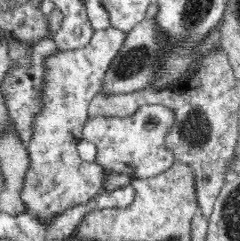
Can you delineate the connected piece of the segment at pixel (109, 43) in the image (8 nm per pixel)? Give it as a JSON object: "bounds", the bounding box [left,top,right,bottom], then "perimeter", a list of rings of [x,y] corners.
{"bounds":[21,27,126,220],"perimeter":[[[111,27],[107,30],[94,31],[90,45],[72,51],[59,50],[44,60],[44,84],[40,92],[44,109],[41,117],[35,119],[33,125],[33,139],[27,147],[30,167],[21,191],[21,200],[25,204],[25,212],[43,220],[51,220],[68,207],[87,203],[93,196],[102,191],[104,168],[97,162],[87,163],[79,157],[77,144],[82,139],[82,130],[88,118],[88,107],[94,104],[93,100],[100,94],[104,78],[112,67],[116,56],[123,48],[126,33]]]}

